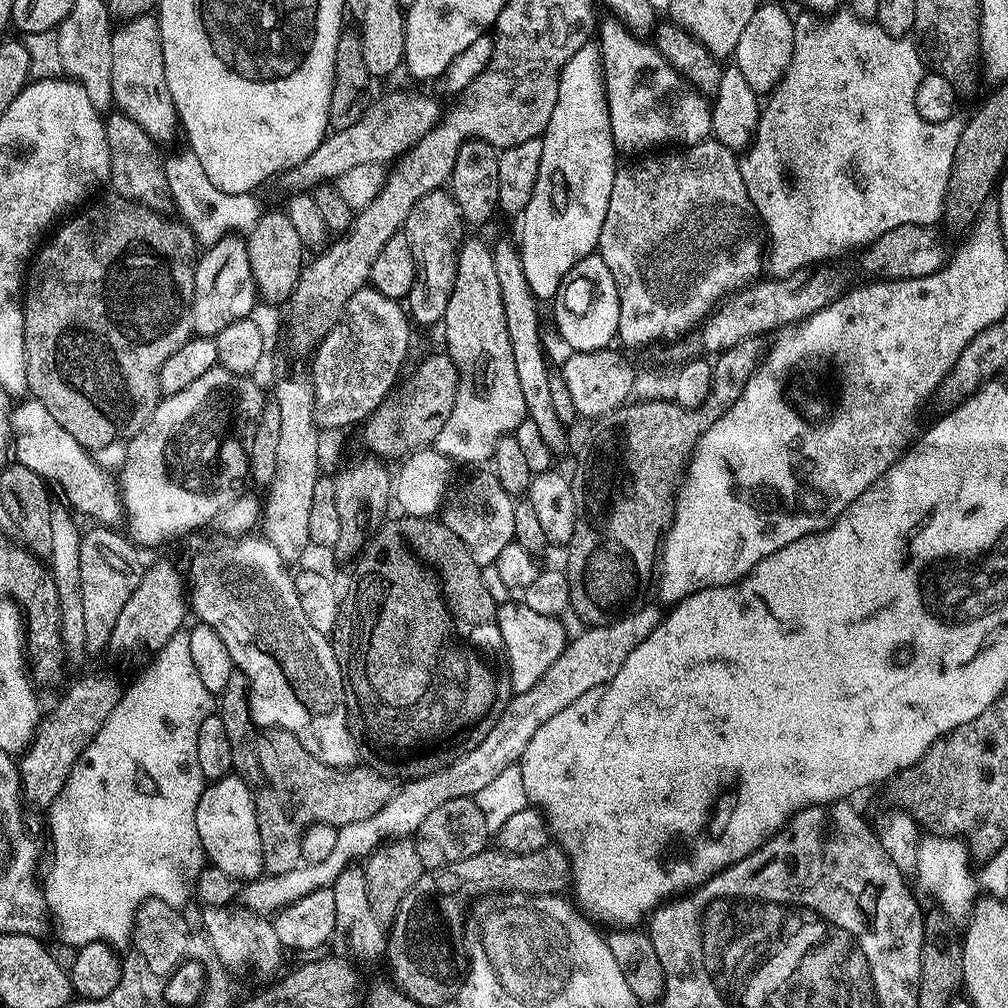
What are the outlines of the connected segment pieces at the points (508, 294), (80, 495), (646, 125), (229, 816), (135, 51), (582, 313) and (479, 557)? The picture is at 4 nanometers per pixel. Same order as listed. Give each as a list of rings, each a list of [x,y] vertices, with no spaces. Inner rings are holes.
[[[500,244],[492,248],[494,271],[498,277],[498,290],[502,290],[502,308],[506,310],[506,328],[510,330],[510,342],[514,350],[515,369],[518,370],[519,386],[525,399],[527,419],[534,421],[546,446],[553,454],[560,454],[568,448],[569,429],[558,420],[550,395],[550,378],[553,373],[544,361],[544,344],[540,341],[540,312],[536,295],[526,282],[526,270],[522,270],[517,245]]]
[[[24,398],[19,401],[12,409],[12,431],[14,435],[14,456],[22,466],[34,470],[42,479],[60,483],[65,494],[68,495],[67,503],[71,505],[77,513],[81,512],[84,516],[93,516],[95,523],[100,526],[116,526],[122,520],[122,501],[118,495],[118,484],[112,480],[92,461],[93,453],[84,448],[74,438],[74,434],[69,434],[58,426],[58,421],[54,419],[54,414],[42,406],[42,402],[35,398]]]
[[[615,18],[601,19],[598,24],[598,43],[604,57],[604,89],[608,94],[610,128],[617,153],[628,155],[648,154],[659,144],[664,146],[691,146],[703,144],[712,136],[712,110],[709,101],[697,92],[683,76],[677,74],[666,58],[647,39],[628,31]]]
[[[229,774],[213,780],[198,798],[198,838],[207,863],[230,874],[237,882],[260,879],[264,872],[262,838],[258,830],[256,797],[243,775]]]
[[[155,15],[139,16],[123,21],[113,31],[110,50],[112,67],[112,102],[126,113],[150,138],[157,142],[178,136],[178,117],[170,86],[166,86],[166,62],[162,62],[160,22]]]
[[[599,254],[582,258],[574,270],[566,274],[552,306],[552,312],[556,315],[556,328],[571,351],[596,352],[599,348],[609,347],[617,339],[620,309],[618,286],[614,274],[610,274],[610,266],[606,266]]]
[[[485,470],[449,487],[442,505],[442,519],[450,530],[454,530],[454,534],[458,534],[458,538],[462,538],[462,542],[466,542],[470,558],[483,566],[495,564],[502,549],[513,543],[515,509],[514,498],[502,490],[502,482],[498,482],[495,472]]]

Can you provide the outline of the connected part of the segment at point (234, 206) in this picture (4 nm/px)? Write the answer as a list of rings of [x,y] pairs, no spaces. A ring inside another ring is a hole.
[[[184,150],[181,156],[168,156],[164,161],[164,173],[168,182],[173,203],[179,219],[188,225],[196,238],[197,245],[216,244],[219,240],[233,234],[247,234],[254,230],[260,221],[262,207],[255,200],[255,195],[226,194],[226,190],[218,190],[210,178],[206,178],[206,170],[202,170],[202,162],[190,150]]]

